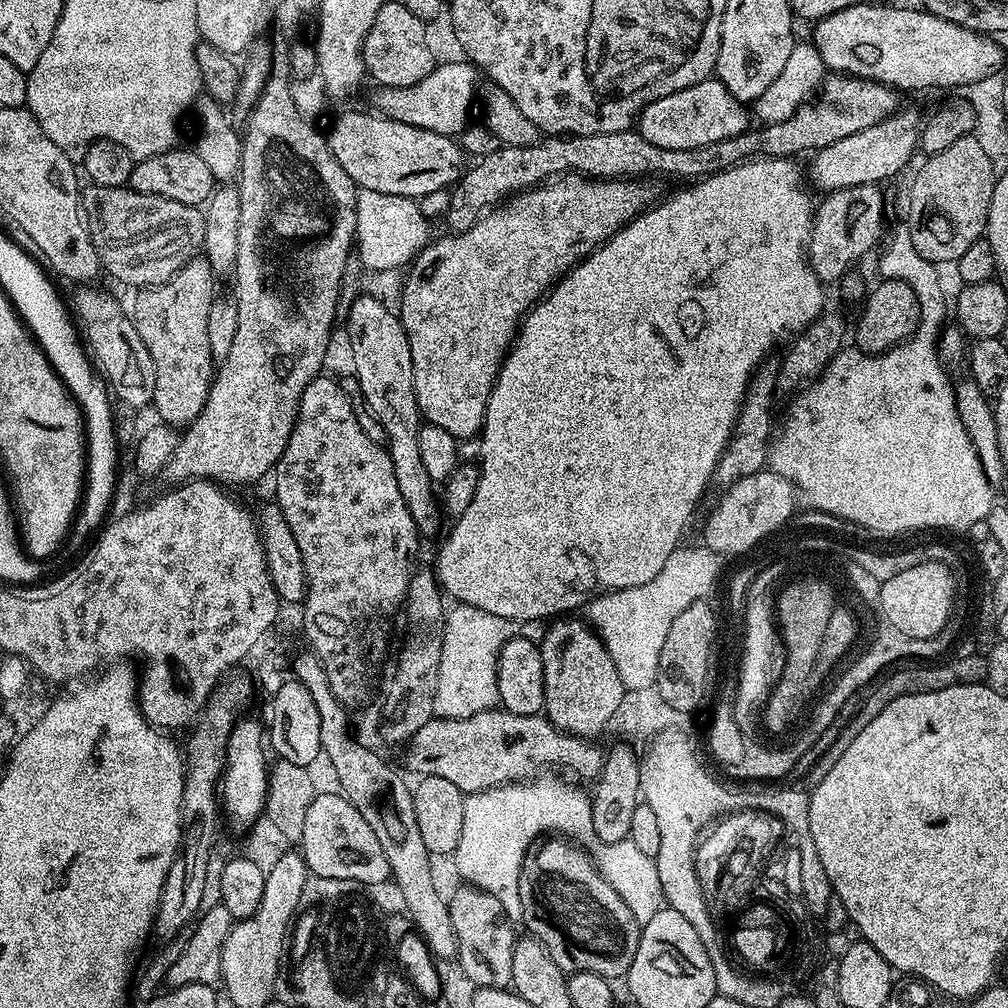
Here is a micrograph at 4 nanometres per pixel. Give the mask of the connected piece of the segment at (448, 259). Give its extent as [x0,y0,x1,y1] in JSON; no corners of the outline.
[398,174,653,442]

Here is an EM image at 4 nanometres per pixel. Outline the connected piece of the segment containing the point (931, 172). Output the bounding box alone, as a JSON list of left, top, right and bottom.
[906,135,998,266]

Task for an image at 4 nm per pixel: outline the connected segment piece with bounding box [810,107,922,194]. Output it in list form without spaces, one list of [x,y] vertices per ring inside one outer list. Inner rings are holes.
[[[906,108],[897,110],[890,118],[870,126],[870,130],[858,130],[858,134],[850,134],[819,149],[811,157],[811,183],[813,180],[821,188],[821,193],[827,194],[859,184],[883,185],[884,180],[898,175],[911,162],[912,155],[918,152],[922,129],[922,117],[914,109]]]

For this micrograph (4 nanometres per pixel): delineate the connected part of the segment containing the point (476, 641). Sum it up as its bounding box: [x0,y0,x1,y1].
[434,603,545,719]

